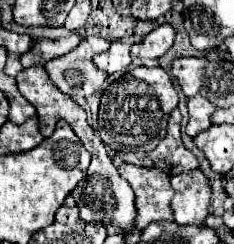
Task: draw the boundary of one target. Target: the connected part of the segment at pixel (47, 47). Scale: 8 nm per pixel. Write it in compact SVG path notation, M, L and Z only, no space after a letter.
M69 35L65 39L57 39L57 41L51 41L51 39L37 39L35 45L21 57L21 65L23 67L31 67L31 65L45 65L47 61L55 59L55 57L61 57L69 51L73 51L77 45L79 45L79 37L77 35Z

